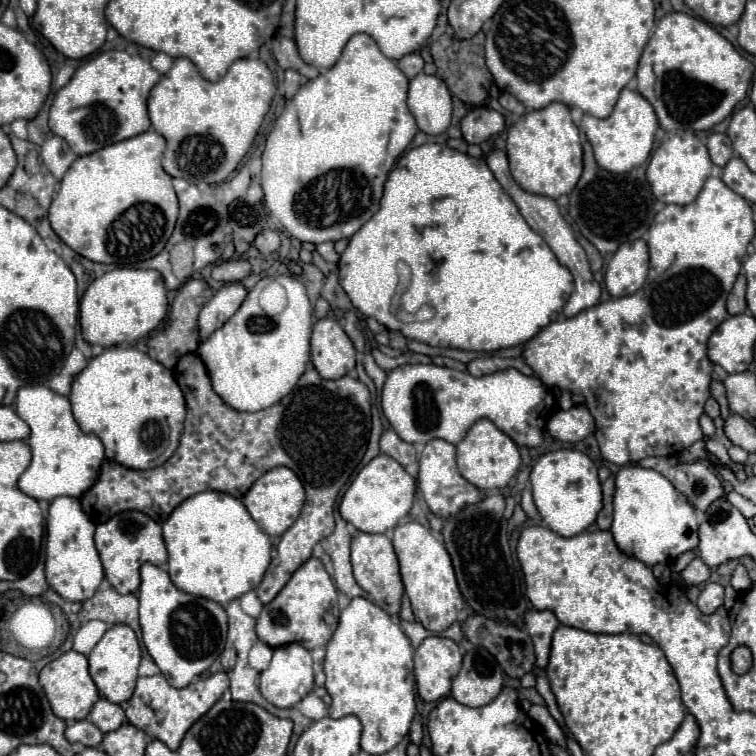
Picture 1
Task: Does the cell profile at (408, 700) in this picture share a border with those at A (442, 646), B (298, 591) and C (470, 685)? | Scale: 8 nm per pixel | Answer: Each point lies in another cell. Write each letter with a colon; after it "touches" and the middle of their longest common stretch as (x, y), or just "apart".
A: touches (414, 673)
B: touches (338, 621)
C: apart

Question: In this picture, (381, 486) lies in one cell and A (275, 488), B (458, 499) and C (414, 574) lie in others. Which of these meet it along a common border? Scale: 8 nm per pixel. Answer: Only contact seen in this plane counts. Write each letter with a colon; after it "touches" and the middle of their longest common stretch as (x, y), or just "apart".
A: apart
B: touches (415, 483)
C: touches (398, 524)

